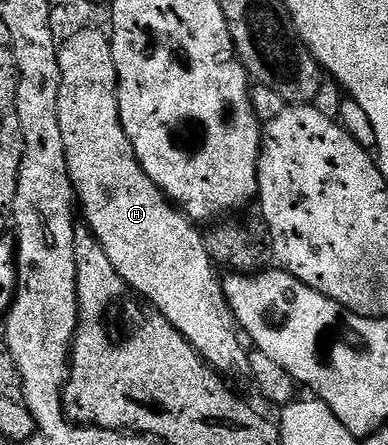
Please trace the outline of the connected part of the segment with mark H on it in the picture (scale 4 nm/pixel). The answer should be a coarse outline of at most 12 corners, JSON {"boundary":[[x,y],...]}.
{"boundary":[[109,35],[59,43],[83,225],[213,370],[249,351],[204,234],[120,127]]}

